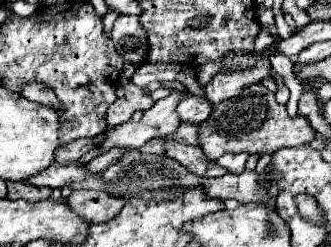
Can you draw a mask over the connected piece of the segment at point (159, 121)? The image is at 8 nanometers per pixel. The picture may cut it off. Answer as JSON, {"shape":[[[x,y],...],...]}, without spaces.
{"shape":[[[172,91],[166,99],[156,101],[154,107],[144,111],[144,117],[138,123],[128,121],[128,123],[122,123],[122,125],[114,127],[114,129],[108,129],[106,131],[106,141],[98,149],[102,153],[112,149],[112,147],[138,149],[154,137],[162,137],[166,133],[172,133],[180,125],[180,117],[176,113],[176,107],[184,97],[186,95],[180,95],[178,91]]]}

